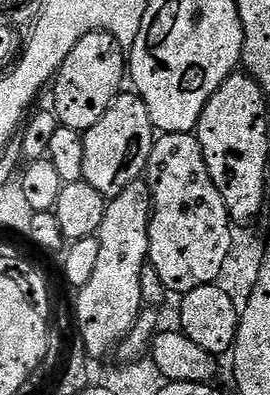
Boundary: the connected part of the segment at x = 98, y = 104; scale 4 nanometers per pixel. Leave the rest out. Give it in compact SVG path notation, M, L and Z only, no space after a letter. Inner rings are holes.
M87 33L74 43L74 51L66 55L62 67L56 72L50 89L50 105L61 125L83 131L94 127L94 123L106 115L106 107L114 103L125 85L125 46L118 44L108 33Z

